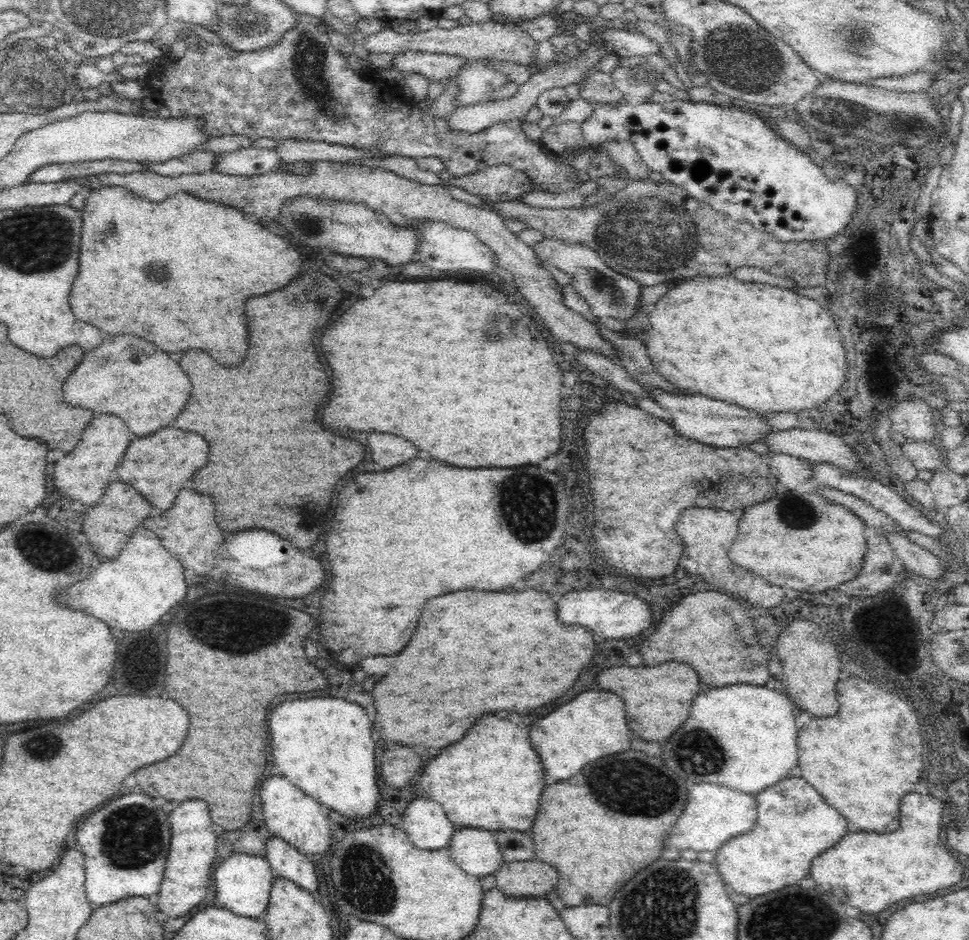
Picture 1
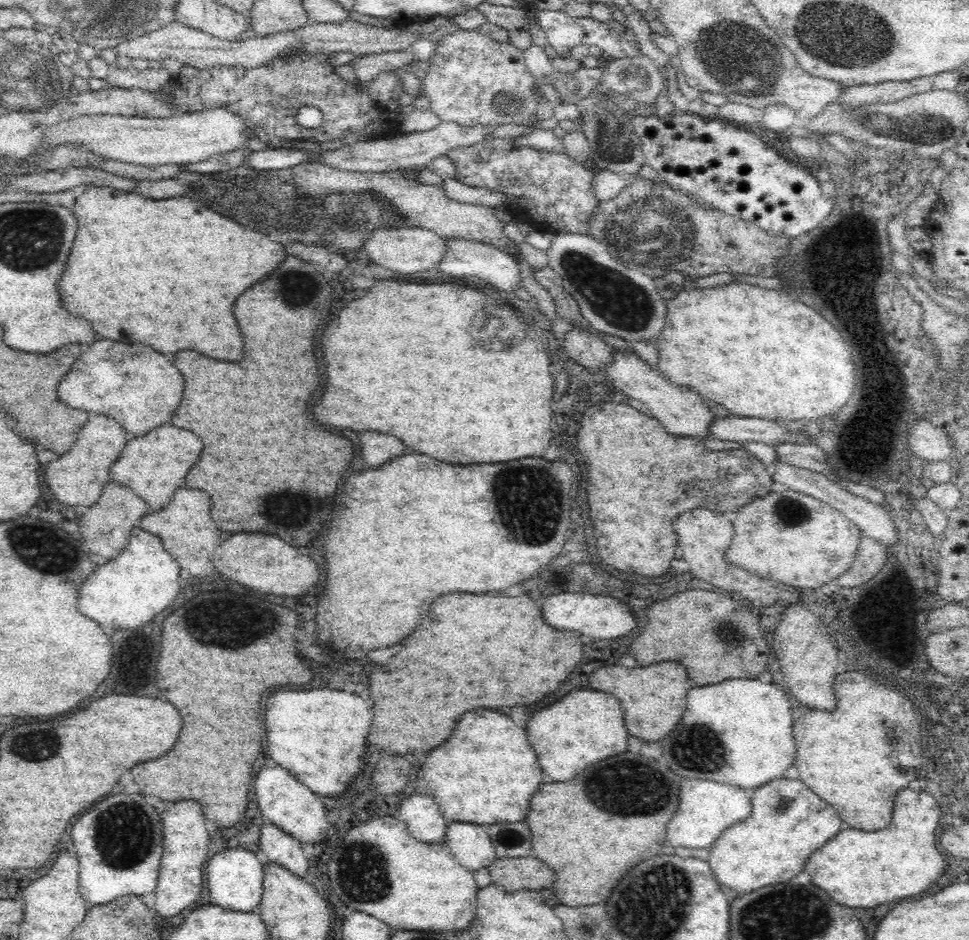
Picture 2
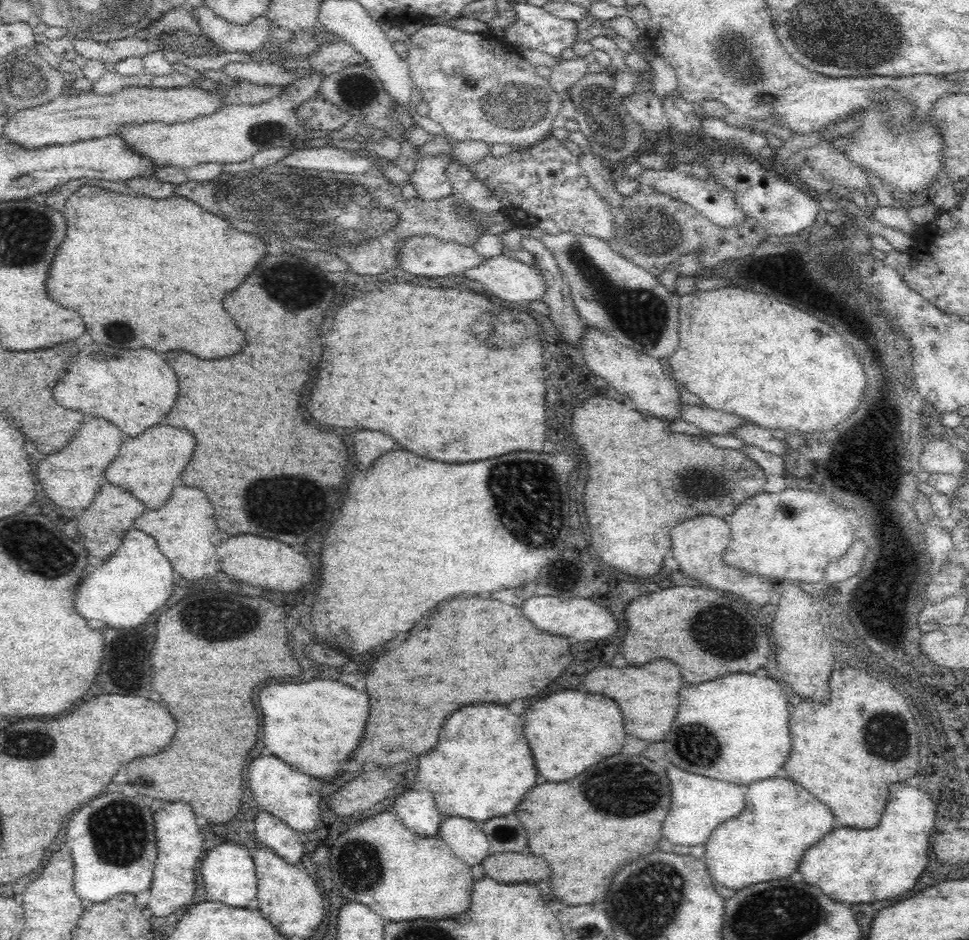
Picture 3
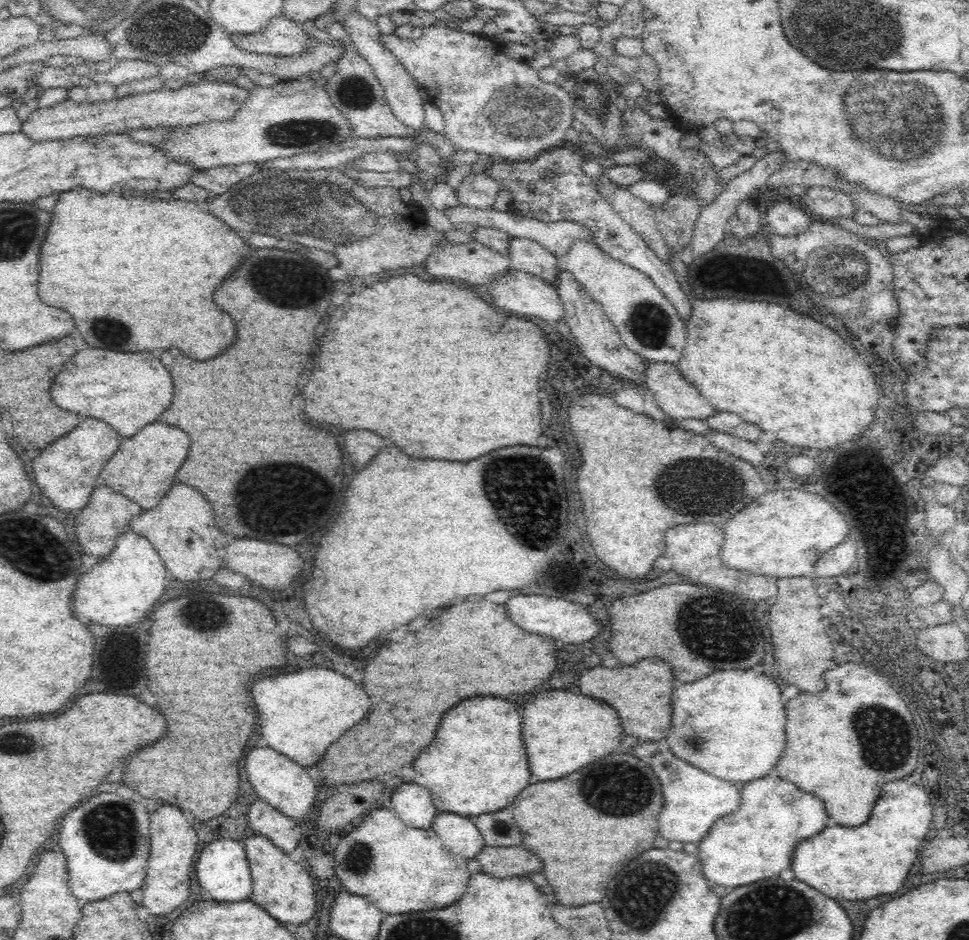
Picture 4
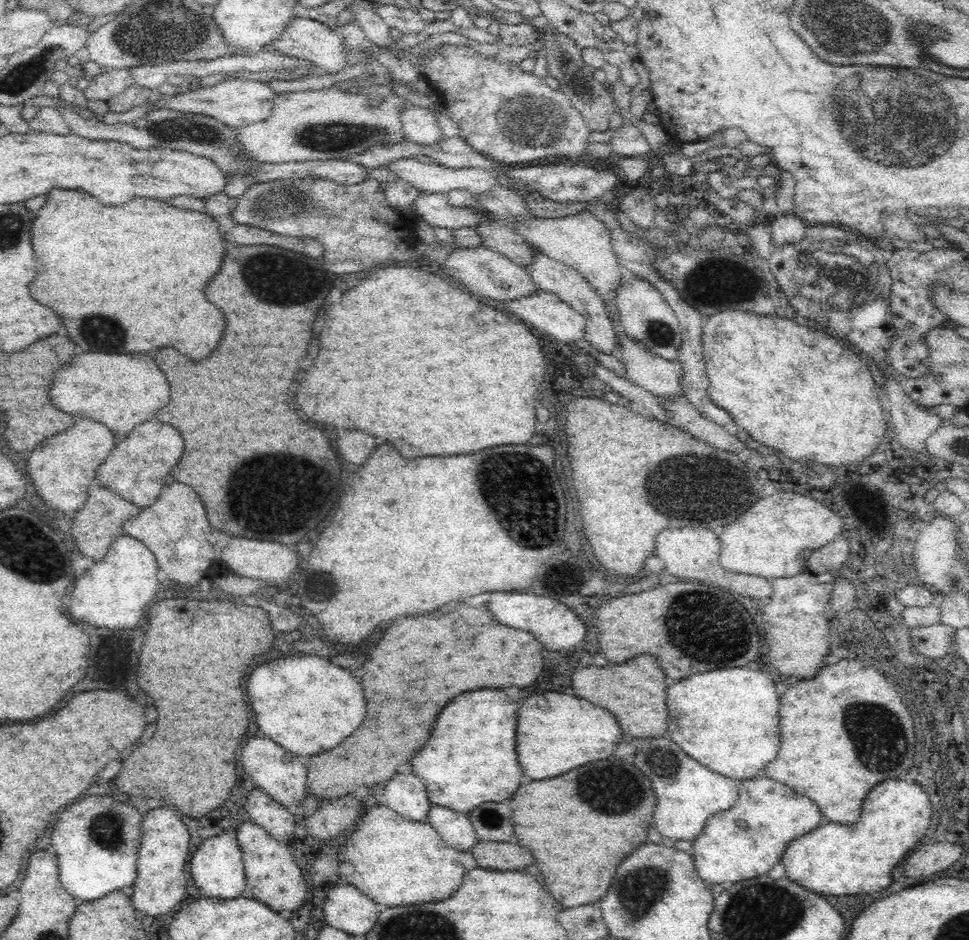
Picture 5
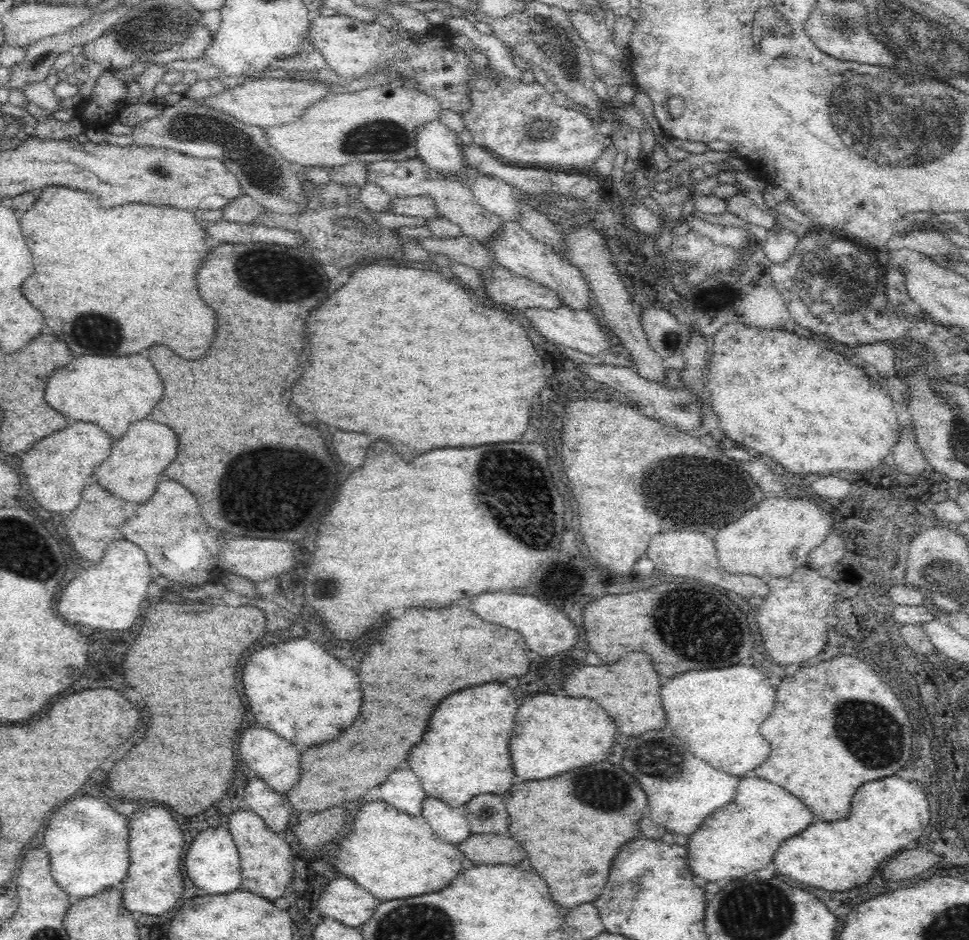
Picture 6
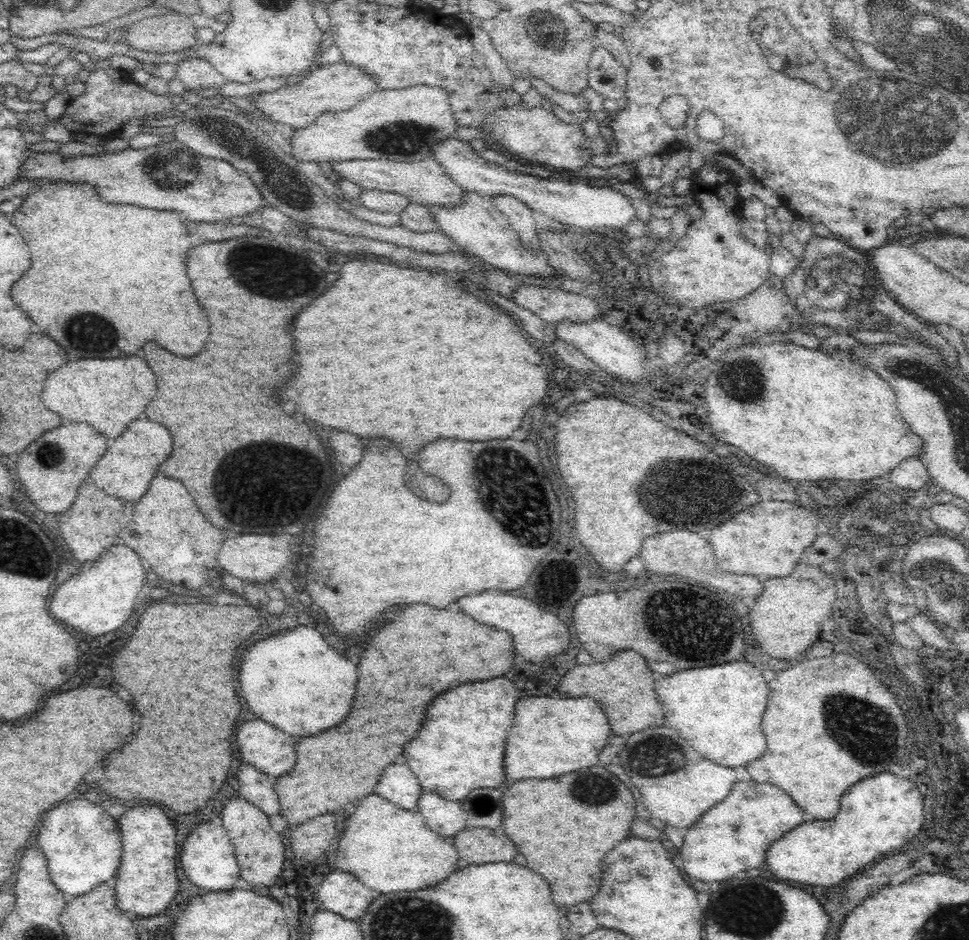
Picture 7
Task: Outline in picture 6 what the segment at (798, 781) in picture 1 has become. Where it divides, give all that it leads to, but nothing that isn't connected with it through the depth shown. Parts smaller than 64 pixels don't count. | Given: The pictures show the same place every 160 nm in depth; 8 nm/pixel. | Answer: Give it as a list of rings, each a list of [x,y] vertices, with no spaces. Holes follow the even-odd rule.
[[[758,777],[739,778],[732,802],[707,816],[685,845],[688,866],[694,876],[706,882],[722,878],[738,878],[742,874],[764,868],[772,862],[778,846],[812,824],[813,814],[798,798],[784,788]]]

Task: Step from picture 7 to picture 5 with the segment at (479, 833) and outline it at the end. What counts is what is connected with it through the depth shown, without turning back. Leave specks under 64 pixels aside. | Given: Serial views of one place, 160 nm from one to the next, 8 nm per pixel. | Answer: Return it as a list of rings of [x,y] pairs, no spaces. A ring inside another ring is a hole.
[[[479,840],[469,851],[482,868],[518,870],[518,868],[534,864],[532,854],[528,850],[524,850],[522,846],[512,842]]]

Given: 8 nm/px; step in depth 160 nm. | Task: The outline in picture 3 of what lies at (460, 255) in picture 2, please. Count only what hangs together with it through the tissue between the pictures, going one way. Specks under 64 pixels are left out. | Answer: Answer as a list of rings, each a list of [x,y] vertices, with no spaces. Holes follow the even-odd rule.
[[[504,255],[490,257],[480,266],[466,271],[464,275],[472,280],[477,280],[480,284],[484,284],[486,292],[498,302],[503,302],[504,305],[514,308],[524,304],[527,305],[529,302],[544,300],[547,287],[543,276],[540,276],[536,268]]]

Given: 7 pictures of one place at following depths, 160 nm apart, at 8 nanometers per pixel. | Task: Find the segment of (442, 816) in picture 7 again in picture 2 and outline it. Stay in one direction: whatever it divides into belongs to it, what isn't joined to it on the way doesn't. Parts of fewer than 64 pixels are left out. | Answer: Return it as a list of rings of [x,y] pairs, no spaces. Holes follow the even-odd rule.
[[[448,822],[444,842],[455,860],[468,870],[487,867],[497,857],[485,826],[467,822]]]

